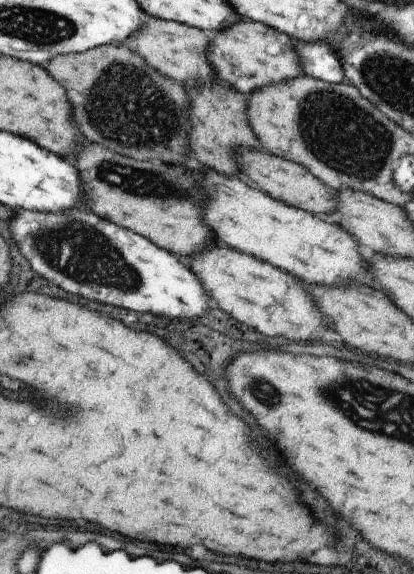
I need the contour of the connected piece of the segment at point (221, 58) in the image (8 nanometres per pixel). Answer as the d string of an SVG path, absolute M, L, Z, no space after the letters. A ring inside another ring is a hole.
M243 17L232 26L211 34L206 58L213 66L217 77L246 97L251 95L255 88L264 88L269 84L305 75L292 38L286 33L255 23L253 20L247 21Z

